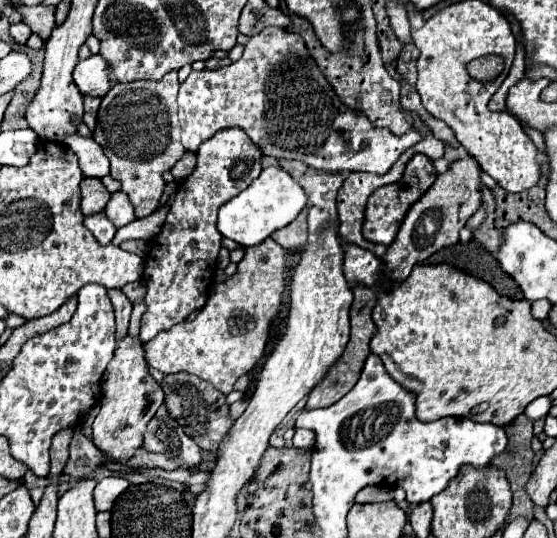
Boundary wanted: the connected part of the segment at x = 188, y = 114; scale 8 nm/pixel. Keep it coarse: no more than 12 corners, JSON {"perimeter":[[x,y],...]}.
{"perimeter":[[280,27],[180,85],[182,145],[384,175],[424,137],[374,129]]}

